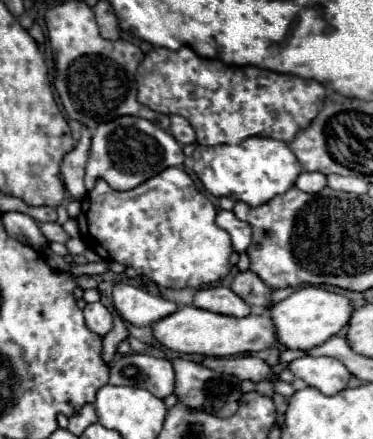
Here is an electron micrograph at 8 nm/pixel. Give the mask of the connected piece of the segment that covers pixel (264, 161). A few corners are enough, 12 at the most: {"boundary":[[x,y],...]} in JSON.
{"boundary":[[250,137],[194,149],[214,197],[252,207],[302,173],[290,147]]}

